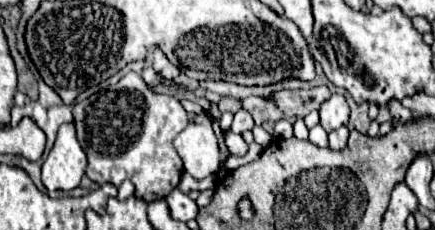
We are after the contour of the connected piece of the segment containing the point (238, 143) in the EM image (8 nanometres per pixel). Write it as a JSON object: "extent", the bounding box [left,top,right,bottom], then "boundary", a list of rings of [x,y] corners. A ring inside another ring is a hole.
{"extent":[225,132,247,156],"boundary":[[[229,132],[227,138],[225,138],[225,142],[227,142],[229,152],[231,152],[233,156],[243,156],[243,154],[247,154],[247,144],[245,144],[245,140],[243,140],[239,134]]]}

